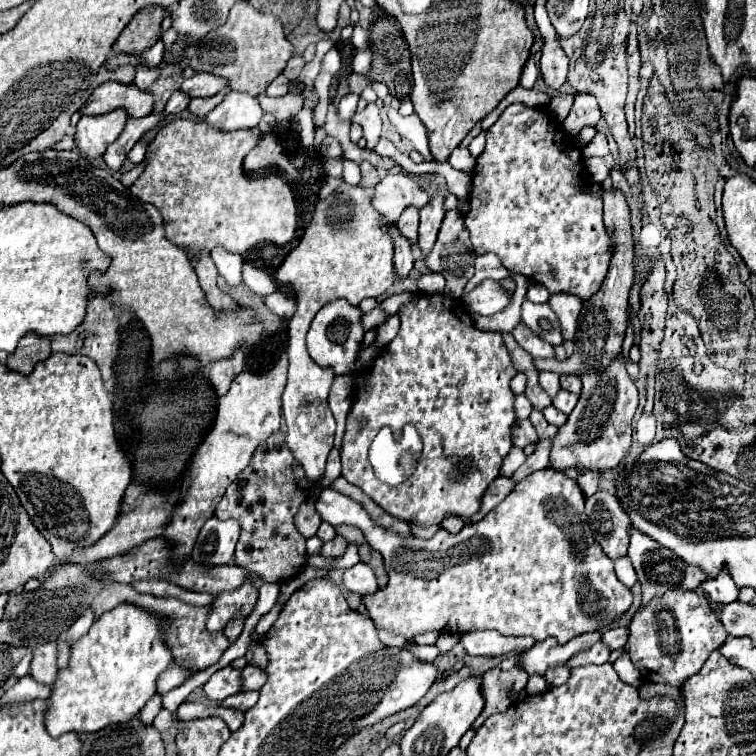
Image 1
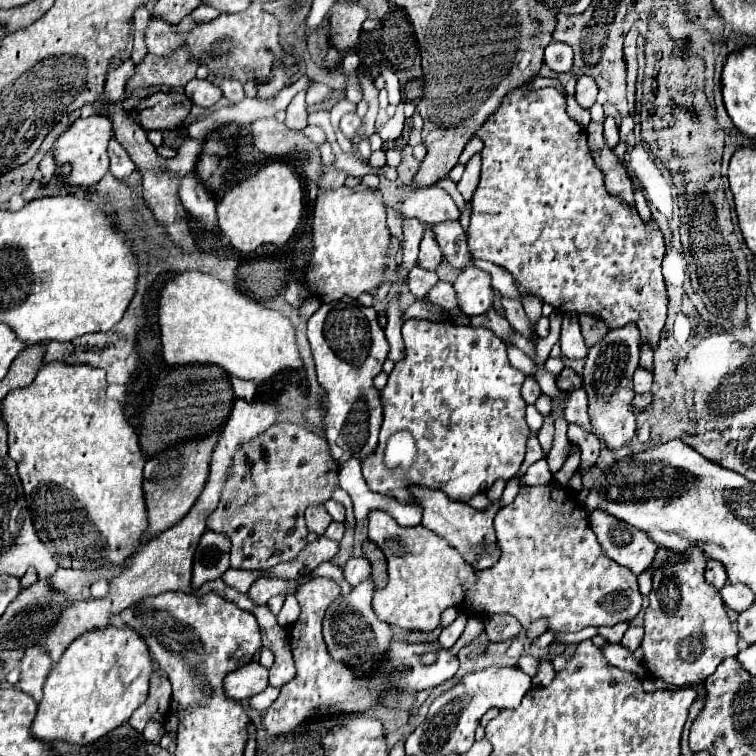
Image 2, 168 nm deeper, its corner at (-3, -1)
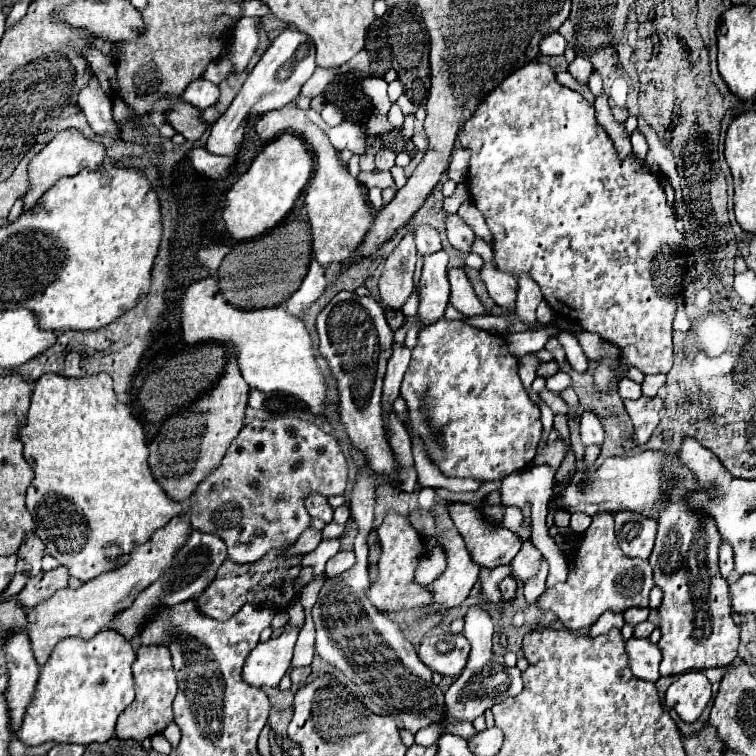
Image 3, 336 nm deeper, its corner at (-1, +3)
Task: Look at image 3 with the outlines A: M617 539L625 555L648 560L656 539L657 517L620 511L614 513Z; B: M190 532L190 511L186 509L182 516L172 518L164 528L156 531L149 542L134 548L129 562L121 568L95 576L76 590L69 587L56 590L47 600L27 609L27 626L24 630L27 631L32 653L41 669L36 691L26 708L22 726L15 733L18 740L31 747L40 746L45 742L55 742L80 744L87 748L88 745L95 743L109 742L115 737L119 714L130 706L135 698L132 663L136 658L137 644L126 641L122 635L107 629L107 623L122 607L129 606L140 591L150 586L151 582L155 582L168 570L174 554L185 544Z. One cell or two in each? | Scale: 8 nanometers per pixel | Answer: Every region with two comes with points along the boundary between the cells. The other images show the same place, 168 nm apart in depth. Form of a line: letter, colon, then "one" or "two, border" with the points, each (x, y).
A: one
B: two, border (106, 629), (98, 631), (87, 639), (77, 636), (64, 637), (53, 648), (41, 667)

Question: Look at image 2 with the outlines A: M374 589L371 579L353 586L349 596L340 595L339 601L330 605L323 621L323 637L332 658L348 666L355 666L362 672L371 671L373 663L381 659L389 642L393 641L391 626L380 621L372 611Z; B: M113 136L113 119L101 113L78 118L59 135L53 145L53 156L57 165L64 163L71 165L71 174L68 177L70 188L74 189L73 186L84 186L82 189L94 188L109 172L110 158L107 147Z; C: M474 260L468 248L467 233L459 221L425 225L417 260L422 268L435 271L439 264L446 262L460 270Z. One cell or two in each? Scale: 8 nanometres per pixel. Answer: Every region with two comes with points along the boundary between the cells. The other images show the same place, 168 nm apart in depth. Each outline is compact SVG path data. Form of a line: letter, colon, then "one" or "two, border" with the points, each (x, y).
A: one
B: one
C: two, border (433, 225), (432, 228), (435, 232), (437, 245), (443, 261)

